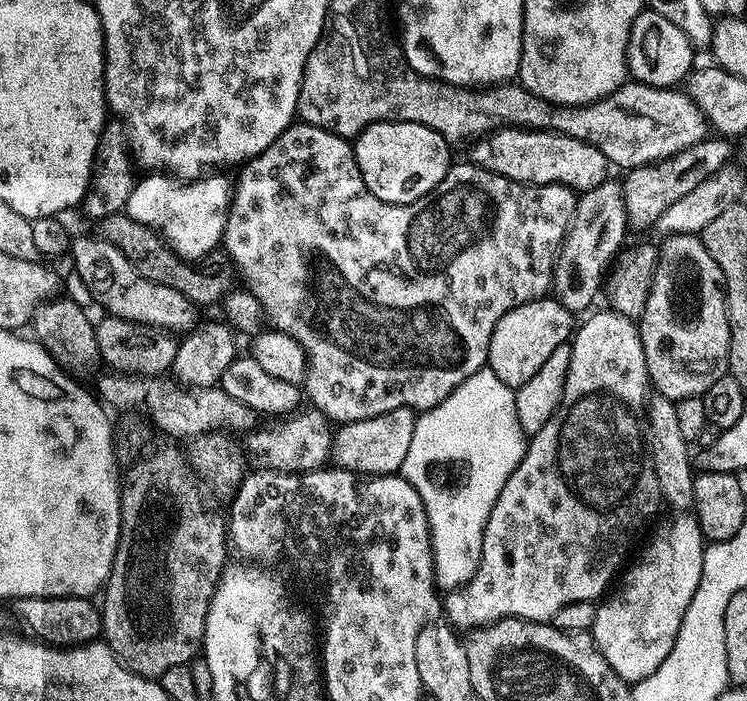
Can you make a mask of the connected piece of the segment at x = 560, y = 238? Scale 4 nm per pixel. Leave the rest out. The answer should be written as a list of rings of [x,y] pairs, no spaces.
[[[303,122],[293,123],[270,147],[262,150],[258,155],[253,156],[241,168],[244,169],[240,172],[240,185],[238,183],[235,185],[232,195],[232,205],[228,210],[228,222],[224,231],[222,248],[225,248],[232,255],[233,260],[240,267],[241,274],[250,283],[247,285],[250,285],[250,290],[256,295],[258,302],[262,302],[264,313],[271,320],[273,327],[280,332],[285,332],[290,338],[296,339],[301,344],[307,356],[307,376],[302,383],[302,388],[306,393],[307,399],[308,396],[312,399],[309,400],[311,407],[319,409],[329,420],[339,422],[340,424],[349,424],[355,420],[374,418],[375,416],[381,416],[390,410],[398,410],[399,408],[410,408],[413,410],[436,408],[462,381],[470,378],[476,372],[479,372],[481,368],[485,367],[488,362],[488,351],[490,350],[490,334],[494,334],[494,326],[498,326],[498,322],[510,310],[514,310],[531,300],[539,300],[549,295],[556,275],[556,260],[560,254],[560,248],[564,245],[564,237],[568,235],[568,227],[571,226],[572,219],[576,213],[576,202],[578,199],[577,193],[565,184],[521,184],[518,180],[511,180],[505,176],[499,176],[496,172],[491,172],[488,168],[481,168],[475,163],[469,162],[469,164],[453,163],[449,167],[448,173],[442,178],[442,182],[438,182],[438,186],[434,186],[431,194],[418,198],[409,204],[387,204],[378,198],[374,198],[374,194],[370,194],[370,190],[358,170],[355,147],[345,137],[322,130],[313,124]]]

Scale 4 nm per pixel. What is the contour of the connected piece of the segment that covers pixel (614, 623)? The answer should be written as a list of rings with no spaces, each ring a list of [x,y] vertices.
[[[693,515],[673,516],[676,517],[653,534],[636,564],[627,565],[624,581],[623,576],[619,581],[620,589],[597,607],[590,629],[598,650],[614,674],[629,682],[654,674],[654,670],[666,662],[666,654],[674,650],[686,606],[690,606],[690,598],[694,598],[694,590],[698,590],[698,578],[702,578],[706,541],[700,526]]]

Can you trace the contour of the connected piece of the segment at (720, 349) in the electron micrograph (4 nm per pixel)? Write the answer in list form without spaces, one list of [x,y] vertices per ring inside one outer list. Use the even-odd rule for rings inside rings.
[[[671,235],[665,240],[668,241],[658,248],[652,293],[638,321],[648,379],[651,387],[656,387],[655,391],[662,396],[688,392],[688,382],[692,388],[706,391],[714,383],[716,374],[718,378],[728,375],[730,326],[728,307],[724,301],[722,270],[718,270],[718,262],[710,258],[699,235]],[[696,362],[702,362],[702,366]],[[692,370],[700,370],[702,380],[694,378]]]

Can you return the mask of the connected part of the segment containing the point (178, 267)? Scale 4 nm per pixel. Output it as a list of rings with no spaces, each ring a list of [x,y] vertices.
[[[127,214],[108,216],[101,219],[98,226],[100,226],[99,235],[110,241],[118,250],[122,250],[125,258],[136,267],[139,276],[150,282],[168,286],[170,290],[178,290],[178,294],[182,294],[194,306],[212,304],[215,300],[223,301],[229,291],[230,286],[218,273],[203,272],[202,269],[196,268],[200,266],[177,254],[160,233],[153,228],[147,228],[142,222],[134,222],[134,218],[130,218]]]

